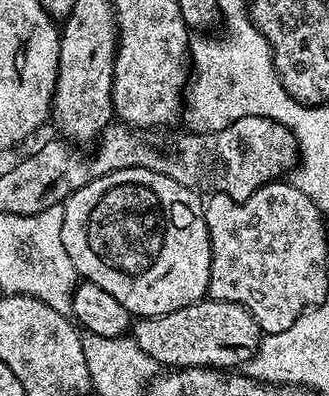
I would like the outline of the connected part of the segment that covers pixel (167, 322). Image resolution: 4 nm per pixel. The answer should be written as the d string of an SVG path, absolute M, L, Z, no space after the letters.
M203 299L197 301L195 305L189 305L180 311L172 311L168 315L137 318L132 325L132 336L140 347L140 351L144 351L144 355L157 361L159 366L189 367L201 365L226 371L231 367L245 366L246 362L251 361L258 354L258 345L264 334L259 329L254 316L240 303Z

